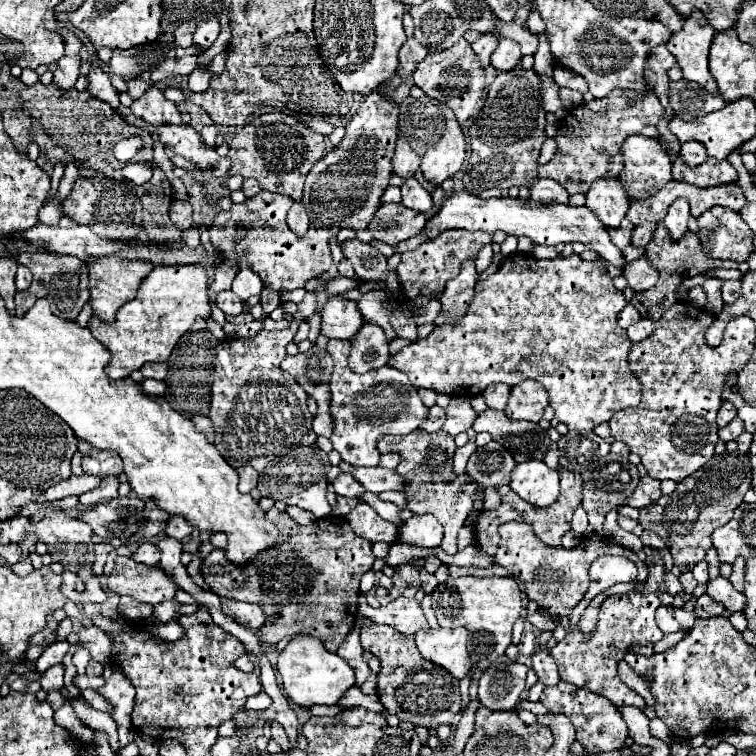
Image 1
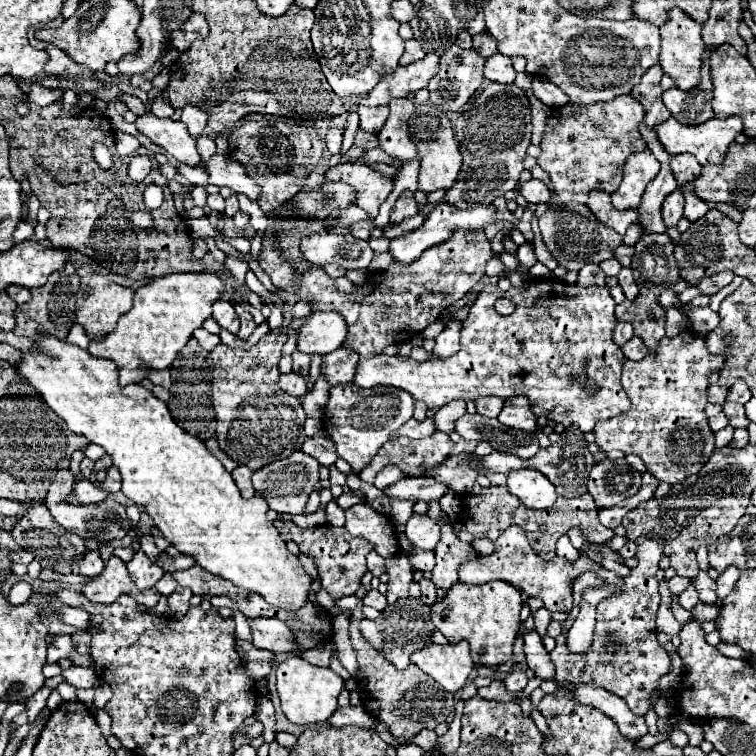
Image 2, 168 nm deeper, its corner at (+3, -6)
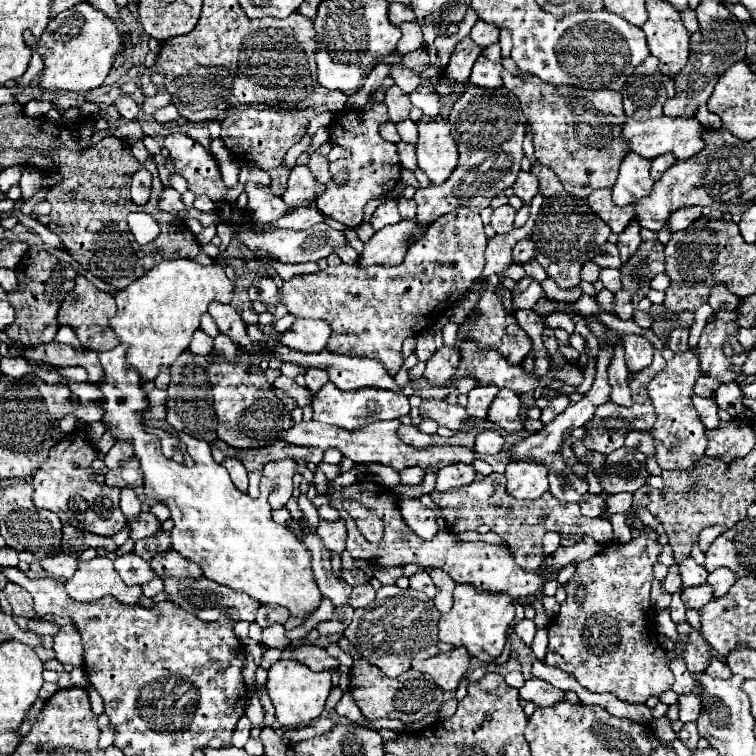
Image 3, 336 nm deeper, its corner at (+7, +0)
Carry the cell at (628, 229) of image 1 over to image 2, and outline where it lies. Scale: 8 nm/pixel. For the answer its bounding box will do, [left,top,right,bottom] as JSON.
[538,197,622,271]

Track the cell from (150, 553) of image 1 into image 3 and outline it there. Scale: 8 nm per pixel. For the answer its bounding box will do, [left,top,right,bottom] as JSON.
[114,553,156,585]

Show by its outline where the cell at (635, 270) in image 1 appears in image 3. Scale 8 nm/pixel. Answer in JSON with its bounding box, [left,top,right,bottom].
[600,269,622,293]

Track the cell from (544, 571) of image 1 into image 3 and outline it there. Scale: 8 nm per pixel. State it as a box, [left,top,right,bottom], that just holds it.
[326,479,544,599]

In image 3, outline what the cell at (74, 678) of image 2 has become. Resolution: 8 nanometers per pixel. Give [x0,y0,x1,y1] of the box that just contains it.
[52,625,82,667]

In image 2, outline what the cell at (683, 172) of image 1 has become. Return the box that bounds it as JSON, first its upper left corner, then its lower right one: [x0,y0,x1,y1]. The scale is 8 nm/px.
[680,183,710,221]

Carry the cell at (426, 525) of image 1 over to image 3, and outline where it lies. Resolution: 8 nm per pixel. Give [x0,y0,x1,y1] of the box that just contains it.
[400,499,438,539]

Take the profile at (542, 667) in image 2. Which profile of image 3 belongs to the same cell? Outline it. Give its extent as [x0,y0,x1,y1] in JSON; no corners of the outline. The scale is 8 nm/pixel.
[514,619,536,647]

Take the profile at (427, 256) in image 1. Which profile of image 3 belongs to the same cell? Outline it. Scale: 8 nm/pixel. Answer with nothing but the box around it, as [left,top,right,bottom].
[280,207,488,375]

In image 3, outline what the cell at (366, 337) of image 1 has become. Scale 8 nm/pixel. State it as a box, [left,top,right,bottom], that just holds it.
[304,369,328,393]

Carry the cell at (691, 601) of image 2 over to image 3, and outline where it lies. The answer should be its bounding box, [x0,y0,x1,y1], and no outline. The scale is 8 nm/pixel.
[670,593,686,625]

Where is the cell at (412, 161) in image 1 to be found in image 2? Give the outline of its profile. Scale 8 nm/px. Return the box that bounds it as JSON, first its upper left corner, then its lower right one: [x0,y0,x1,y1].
[380,99,416,165]

